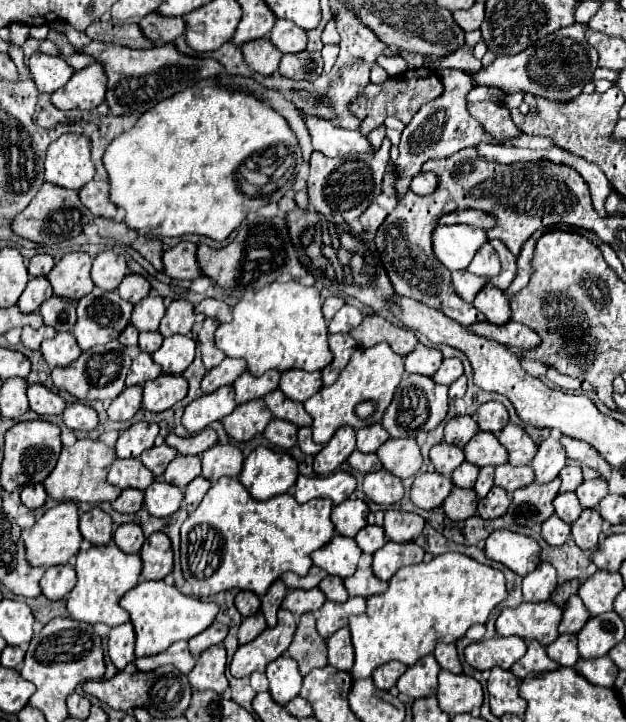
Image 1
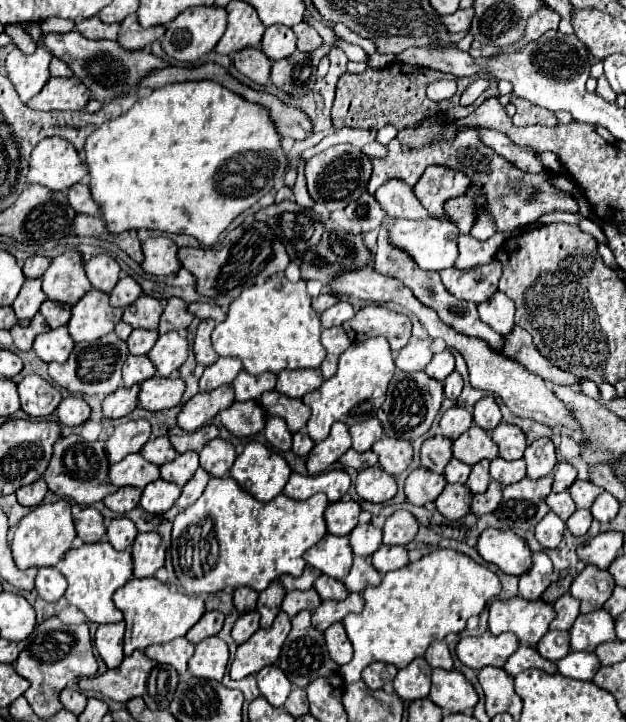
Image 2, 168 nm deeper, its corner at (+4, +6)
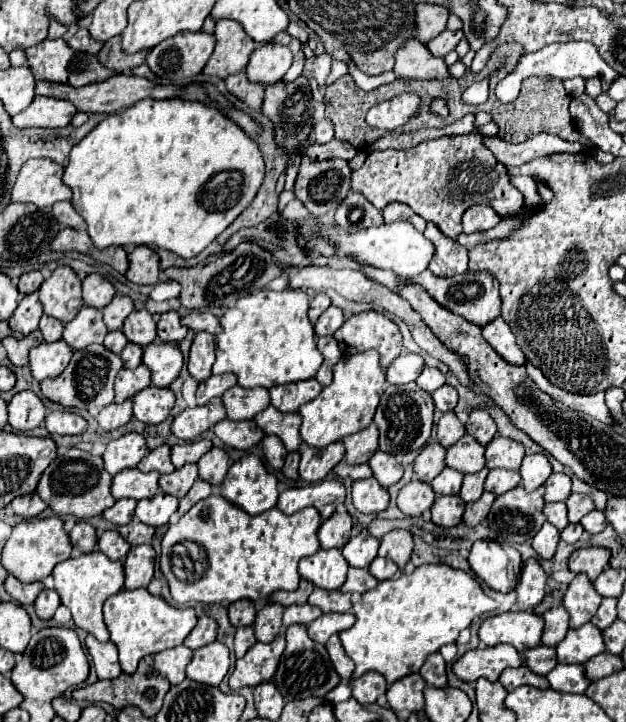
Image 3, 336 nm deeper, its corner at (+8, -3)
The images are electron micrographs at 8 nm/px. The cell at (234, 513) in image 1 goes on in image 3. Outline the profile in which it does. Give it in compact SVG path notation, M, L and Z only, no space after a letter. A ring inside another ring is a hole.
M209 496L197 502L187 514L181 516L177 524L171 524L161 542L161 572L169 582L169 590L175 602L235 602L241 598L261 600L275 590L297 590L299 572L297 564L301 558L315 554L319 550L317 528L321 516L313 506L299 510L291 516L283 514L279 508L271 508L259 516L249 516L245 510L229 504L223 496Z

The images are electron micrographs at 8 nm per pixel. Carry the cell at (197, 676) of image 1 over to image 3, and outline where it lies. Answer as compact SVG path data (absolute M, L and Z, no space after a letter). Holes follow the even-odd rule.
M211 642L203 648L197 648L193 660L187 666L187 678L209 686L219 686L227 672L229 672L229 650L221 642Z

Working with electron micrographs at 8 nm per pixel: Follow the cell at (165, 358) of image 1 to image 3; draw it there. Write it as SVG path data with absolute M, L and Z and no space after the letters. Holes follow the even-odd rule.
M155 340L143 350L143 364L151 370L151 384L157 388L169 388L183 368L183 354L177 344Z

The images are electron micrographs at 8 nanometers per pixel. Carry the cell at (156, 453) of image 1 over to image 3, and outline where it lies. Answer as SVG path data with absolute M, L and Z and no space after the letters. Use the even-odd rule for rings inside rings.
M167 444L155 448L155 450L149 450L147 456L143 456L143 460L137 464L137 468L141 472L159 472L159 474L167 474L167 472L173 472L173 464L169 460L169 452L171 448Z

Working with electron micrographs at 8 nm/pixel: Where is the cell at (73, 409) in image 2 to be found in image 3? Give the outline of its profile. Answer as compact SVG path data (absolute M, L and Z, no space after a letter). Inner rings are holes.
M59 410L45 418L45 428L49 434L81 434L87 428L87 420L75 412Z

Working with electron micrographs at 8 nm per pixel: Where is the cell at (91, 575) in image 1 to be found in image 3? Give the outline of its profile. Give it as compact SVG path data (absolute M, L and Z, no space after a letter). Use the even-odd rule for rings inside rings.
M95 550L91 554L81 554L79 558L69 558L57 564L53 570L53 578L55 578L55 590L61 596L61 604L65 604L71 610L77 628L83 628L85 632L93 634L97 640L107 642L109 630L103 622L101 608L109 596L123 590L123 580L125 580L123 562L113 562L103 552Z

